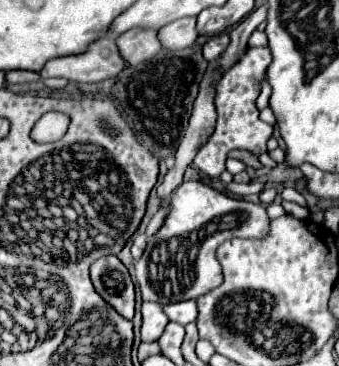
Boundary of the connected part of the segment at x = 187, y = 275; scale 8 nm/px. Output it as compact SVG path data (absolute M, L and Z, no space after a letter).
M201 181L181 183L169 197L169 213L161 229L149 237L143 257L135 263L143 301L161 305L197 299L215 289L221 281L221 265L215 259L217 247L231 237L265 237L269 217L261 203L231 199Z

